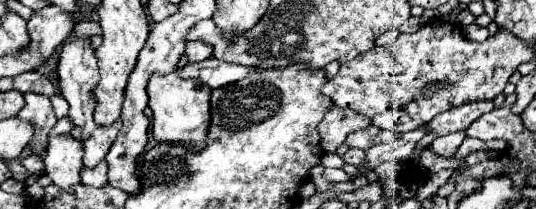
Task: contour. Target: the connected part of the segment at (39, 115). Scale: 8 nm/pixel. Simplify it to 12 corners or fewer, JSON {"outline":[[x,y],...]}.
{"outline":[[26,92],[18,112],[34,124],[34,156],[44,158],[46,140],[58,122],[50,98]]}

